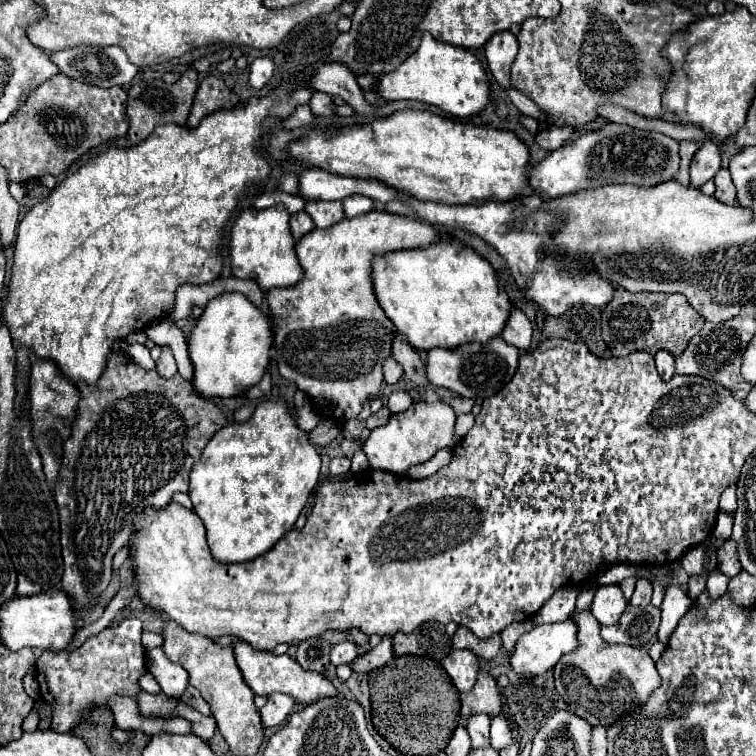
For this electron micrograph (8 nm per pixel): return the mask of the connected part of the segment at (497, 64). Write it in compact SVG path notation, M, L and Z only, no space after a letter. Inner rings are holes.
M502 31L500 35L494 35L486 45L486 61L488 67L498 81L498 85L508 87L510 85L510 67L518 53L518 41L510 31Z

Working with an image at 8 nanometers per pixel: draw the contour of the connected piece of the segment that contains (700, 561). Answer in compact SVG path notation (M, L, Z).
M696 547L696 549L688 551L688 555L684 555L684 559L680 559L680 563L690 577L702 575L704 567L706 567L706 549Z

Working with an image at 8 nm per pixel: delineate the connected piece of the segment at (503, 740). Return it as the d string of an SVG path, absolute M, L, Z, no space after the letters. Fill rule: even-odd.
M500 715L500 719L492 719L492 727L490 727L490 743L496 751L506 749L512 743L510 737L510 727L504 719L504 715Z

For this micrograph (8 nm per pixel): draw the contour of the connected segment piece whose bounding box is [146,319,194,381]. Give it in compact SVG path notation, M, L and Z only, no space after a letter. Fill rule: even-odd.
M164 319L164 323L152 323L146 331L148 339L152 339L156 345L168 345L174 353L174 359L178 363L178 375L182 375L186 381L192 381L194 367L188 353L188 341L182 329L178 329L172 319Z

